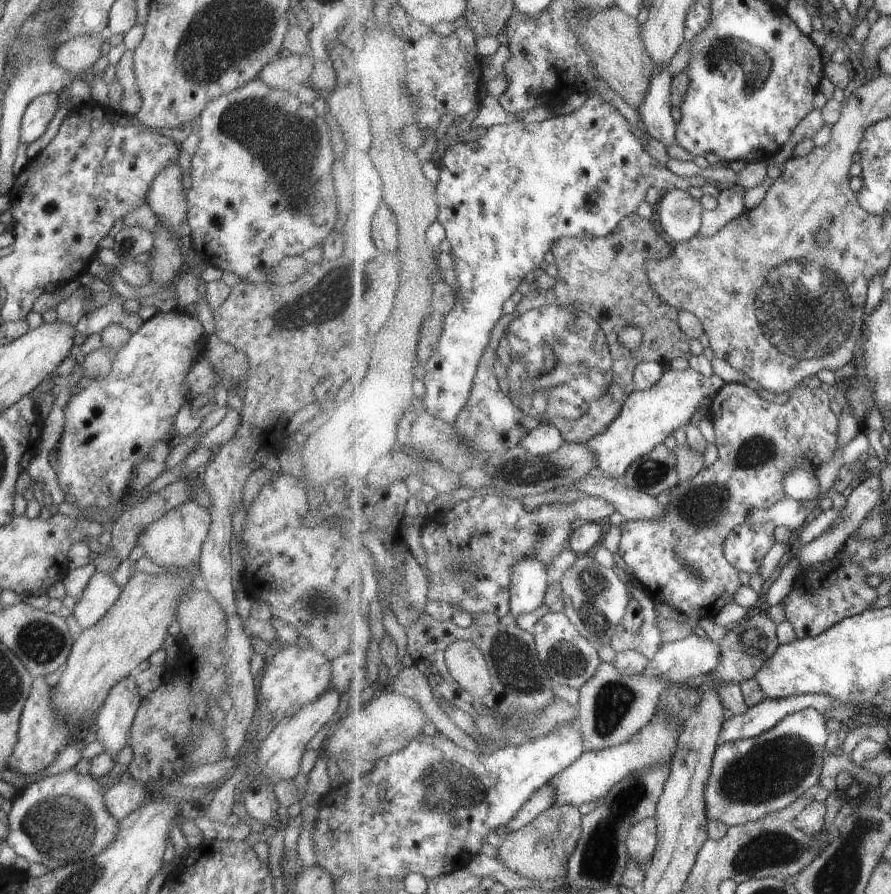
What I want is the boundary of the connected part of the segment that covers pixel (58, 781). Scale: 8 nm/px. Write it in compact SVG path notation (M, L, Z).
M72 768L56 776L41 778L19 790L7 815L10 832L4 844L11 846L25 865L39 862L49 870L98 856L120 832L120 822L106 810L104 794L107 790L99 779Z

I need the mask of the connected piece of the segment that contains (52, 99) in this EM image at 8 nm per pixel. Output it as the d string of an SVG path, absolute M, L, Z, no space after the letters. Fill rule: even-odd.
M50 92L38 96L30 102L24 111L20 126L20 145L28 146L40 138L54 114L58 111L58 93Z

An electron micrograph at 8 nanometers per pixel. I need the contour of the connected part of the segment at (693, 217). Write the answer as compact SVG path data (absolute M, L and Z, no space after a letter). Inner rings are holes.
M676 189L665 193L657 211L665 234L677 244L699 235L705 209L701 199L693 198L686 190Z

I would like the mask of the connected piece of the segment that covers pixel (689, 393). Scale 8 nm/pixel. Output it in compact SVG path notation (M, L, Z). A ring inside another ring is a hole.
M688 368L670 369L651 389L636 390L628 398L618 420L615 420L604 434L599 434L587 442L590 450L596 452L594 456L598 458L599 467L613 478L625 476L635 460L664 444L668 436L672 436L676 430L687 428L700 410L704 398L718 396L726 385L726 380L719 375L707 376Z

